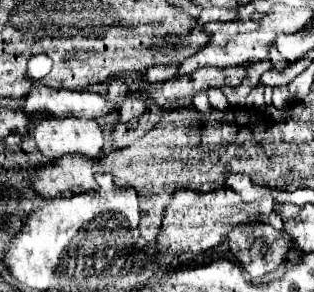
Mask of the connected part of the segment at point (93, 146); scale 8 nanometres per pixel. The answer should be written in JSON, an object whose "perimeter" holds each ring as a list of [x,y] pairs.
{"perimeter":[[[66,117],[46,123],[50,123],[50,127],[34,131],[34,137],[38,141],[38,149],[50,161],[66,153],[80,153],[94,159],[104,149],[104,135],[94,119],[82,121],[76,117]]]}

